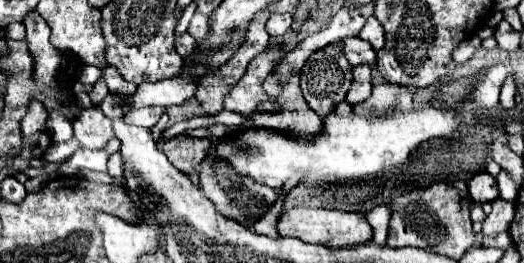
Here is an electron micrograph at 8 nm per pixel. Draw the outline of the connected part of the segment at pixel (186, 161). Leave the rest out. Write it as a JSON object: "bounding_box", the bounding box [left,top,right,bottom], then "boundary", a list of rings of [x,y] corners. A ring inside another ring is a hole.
{"bounding_box":[156,136,212,172],"boundary":[[[176,136],[170,140],[162,140],[156,144],[160,152],[164,152],[178,170],[192,172],[202,158],[208,154],[212,140],[210,138],[190,138],[190,136]]]}

